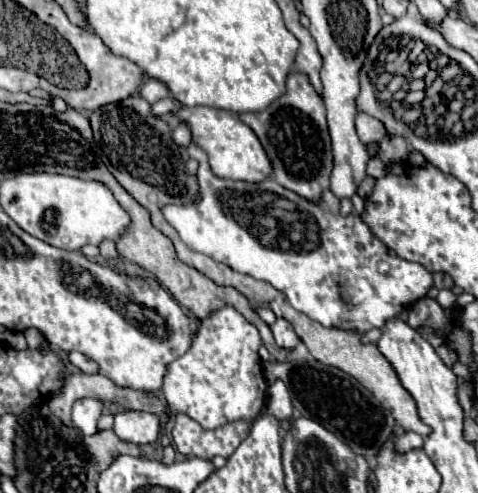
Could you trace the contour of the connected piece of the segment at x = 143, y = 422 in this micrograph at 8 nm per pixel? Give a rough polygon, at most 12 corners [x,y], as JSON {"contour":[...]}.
{"contour":[[117,413],[113,431],[123,441],[159,439],[155,413]]}

